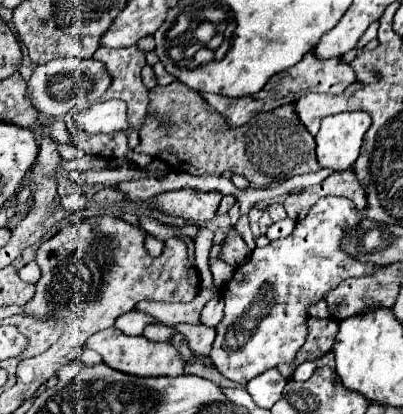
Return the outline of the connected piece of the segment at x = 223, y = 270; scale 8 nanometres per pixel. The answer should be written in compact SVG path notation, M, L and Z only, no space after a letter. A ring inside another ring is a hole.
M222 243L213 245L209 254L209 266L213 275L214 284L221 288L232 278L234 268L218 258Z

